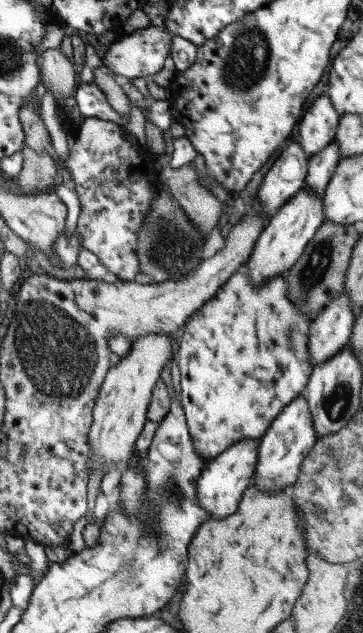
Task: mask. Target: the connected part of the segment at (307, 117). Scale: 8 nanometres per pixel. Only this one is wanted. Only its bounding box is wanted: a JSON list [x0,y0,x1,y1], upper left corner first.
[297,92,339,159]

